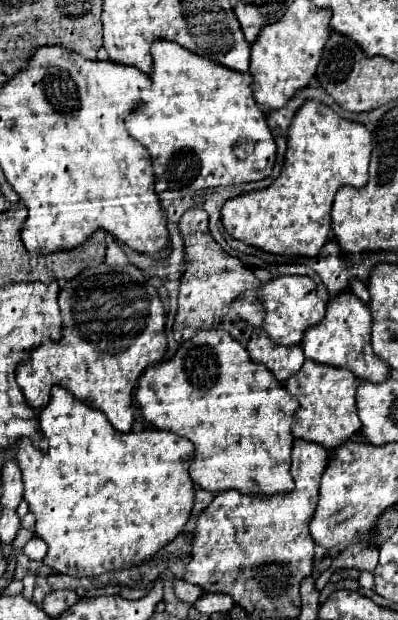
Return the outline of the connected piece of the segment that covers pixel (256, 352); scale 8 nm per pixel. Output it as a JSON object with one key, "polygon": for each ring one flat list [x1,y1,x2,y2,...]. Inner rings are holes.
{"polygon":[[252,335,246,349,252,361,266,365,280,383,284,383,290,375,294,375,296,369,300,369,306,359,302,353,302,345,290,345,290,347,276,345,266,335]]}

